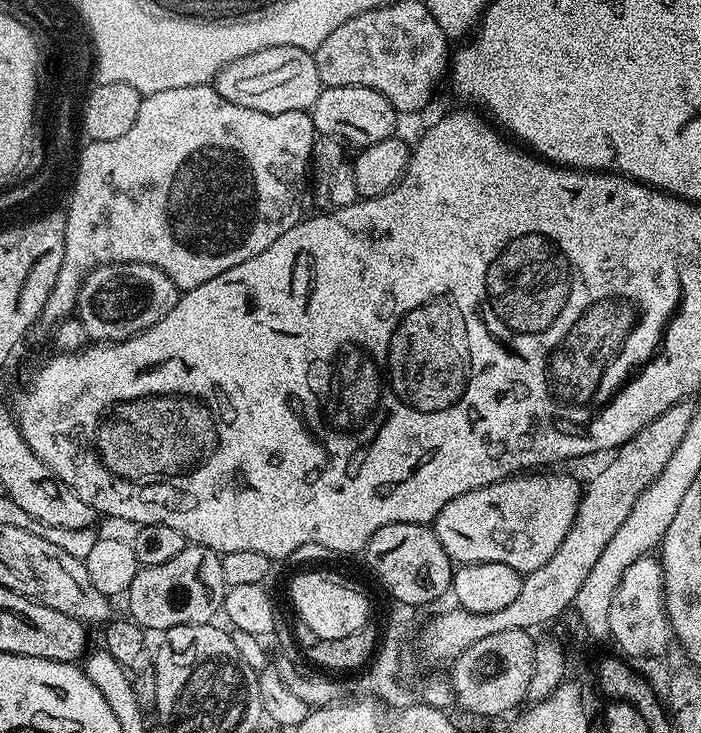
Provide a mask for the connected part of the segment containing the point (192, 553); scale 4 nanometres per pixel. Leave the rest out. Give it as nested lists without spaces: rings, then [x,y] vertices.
[[[189,543],[188,547],[182,550],[182,554],[170,558],[170,562],[162,562],[162,566],[140,566],[134,574],[134,580],[126,593],[128,599],[127,615],[140,624],[149,633],[163,634],[168,628],[179,624],[210,624],[213,623],[218,613],[224,607],[224,593],[226,585],[222,578],[221,553],[210,550],[201,544]]]

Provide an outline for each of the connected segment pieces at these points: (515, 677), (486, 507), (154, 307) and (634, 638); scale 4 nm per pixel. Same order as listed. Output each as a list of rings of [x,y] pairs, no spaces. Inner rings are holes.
[[[526,628],[502,630],[474,642],[470,650],[462,650],[450,668],[455,703],[476,716],[500,716],[511,708],[519,709],[525,703],[534,666],[536,644],[532,636]]]
[[[548,470],[545,472],[548,472],[545,476],[536,476],[540,474],[517,474],[515,476],[509,476],[507,480],[500,480],[498,483],[491,484],[485,488],[470,490],[458,498],[454,498],[454,502],[446,502],[446,506],[438,515],[436,515],[434,521],[436,537],[438,538],[438,542],[442,542],[442,550],[446,550],[446,554],[457,565],[481,564],[482,562],[502,562],[521,574],[527,574],[534,570],[538,570],[538,566],[546,566],[546,562],[550,562],[550,558],[554,554],[554,550],[558,550],[558,546],[562,546],[562,542],[566,538],[566,534],[574,522],[576,511],[580,505],[582,484],[581,481],[576,481],[572,476],[563,476],[563,474],[560,473],[560,470]]]
[[[103,264],[89,272],[80,288],[80,296],[76,299],[78,317],[86,328],[89,341],[115,342],[128,340],[140,332],[145,332],[150,326],[154,326],[179,302],[182,292],[174,282],[158,266],[149,264]]]
[[[649,554],[638,558],[622,574],[622,582],[618,582],[618,590],[614,590],[614,603],[610,605],[610,634],[614,644],[625,657],[660,656],[673,643],[672,623],[668,621],[668,613],[664,610],[664,571],[660,569],[659,559]]]

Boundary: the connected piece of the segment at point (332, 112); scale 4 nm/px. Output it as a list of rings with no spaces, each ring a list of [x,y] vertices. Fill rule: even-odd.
[[[366,86],[321,87],[318,102],[314,102],[310,115],[319,135],[331,136],[336,142],[345,140],[348,144],[356,144],[355,146],[382,142],[397,131],[396,109],[387,98],[378,94],[378,90],[370,90]]]

